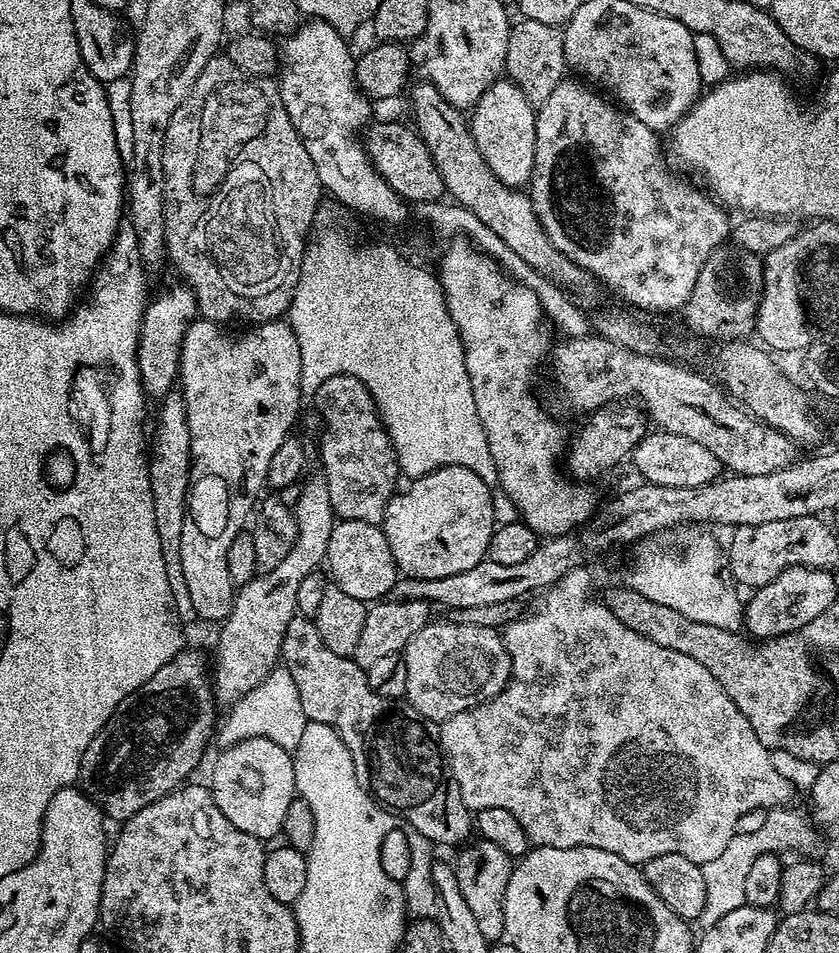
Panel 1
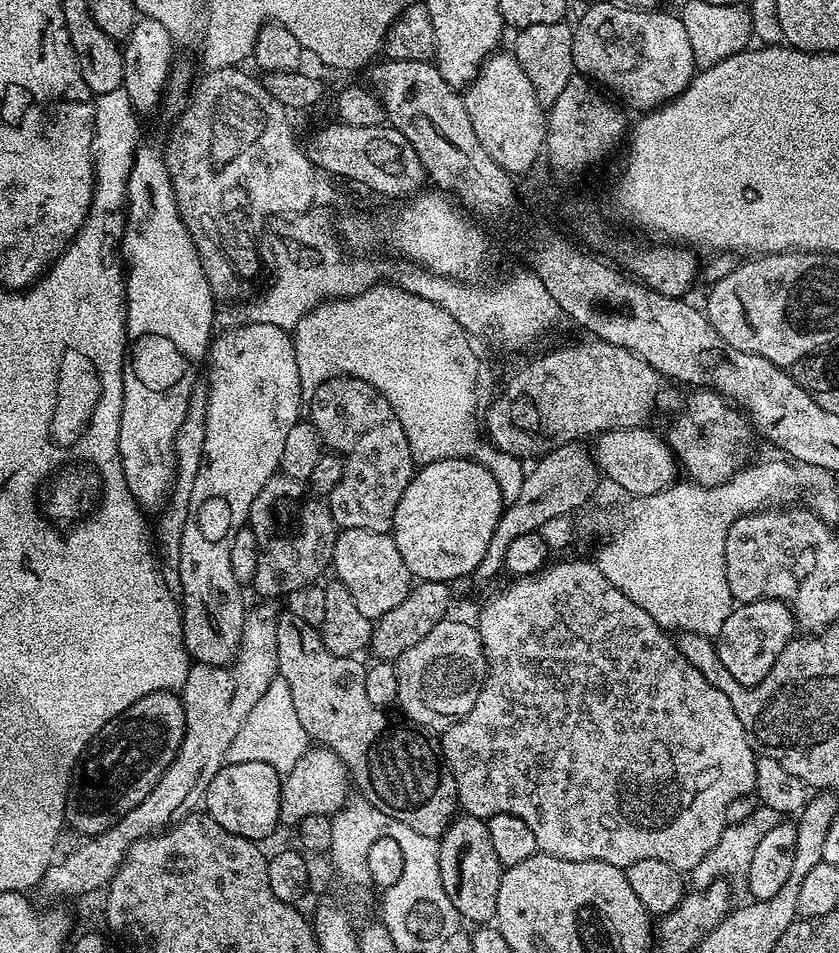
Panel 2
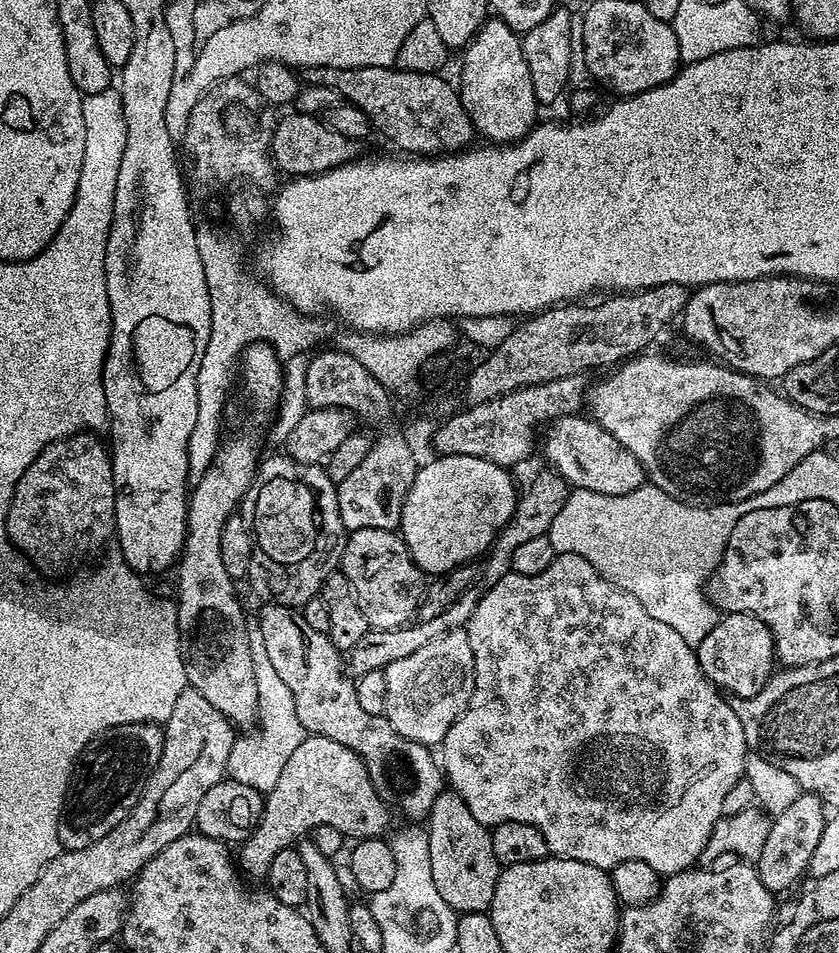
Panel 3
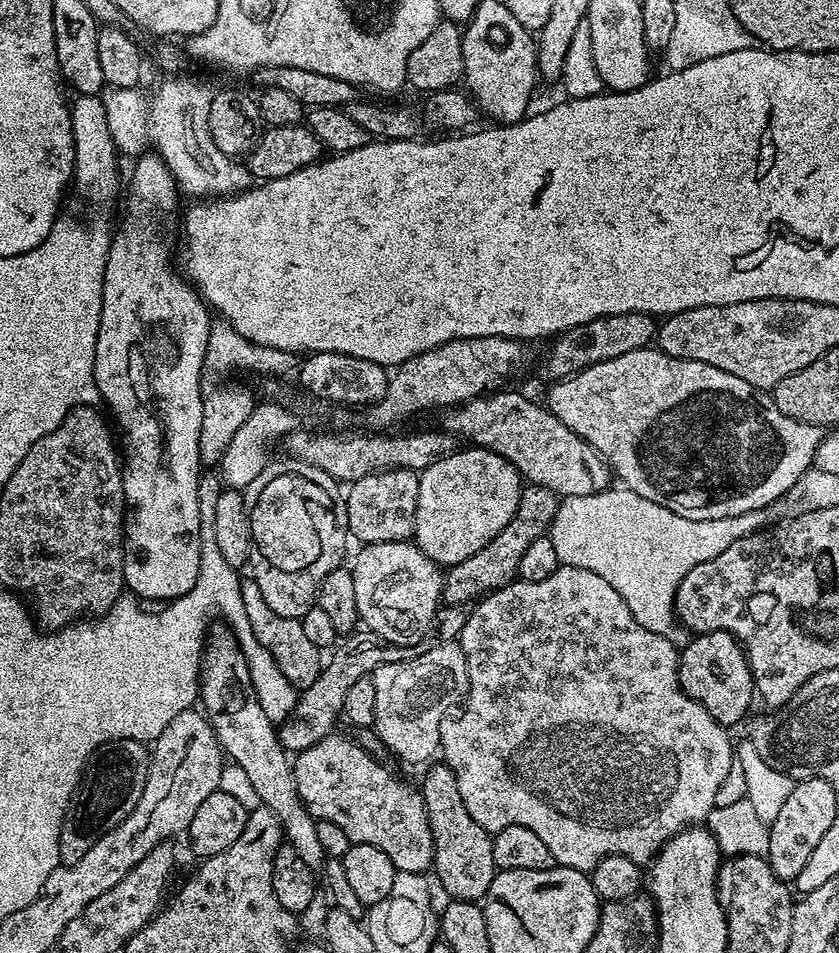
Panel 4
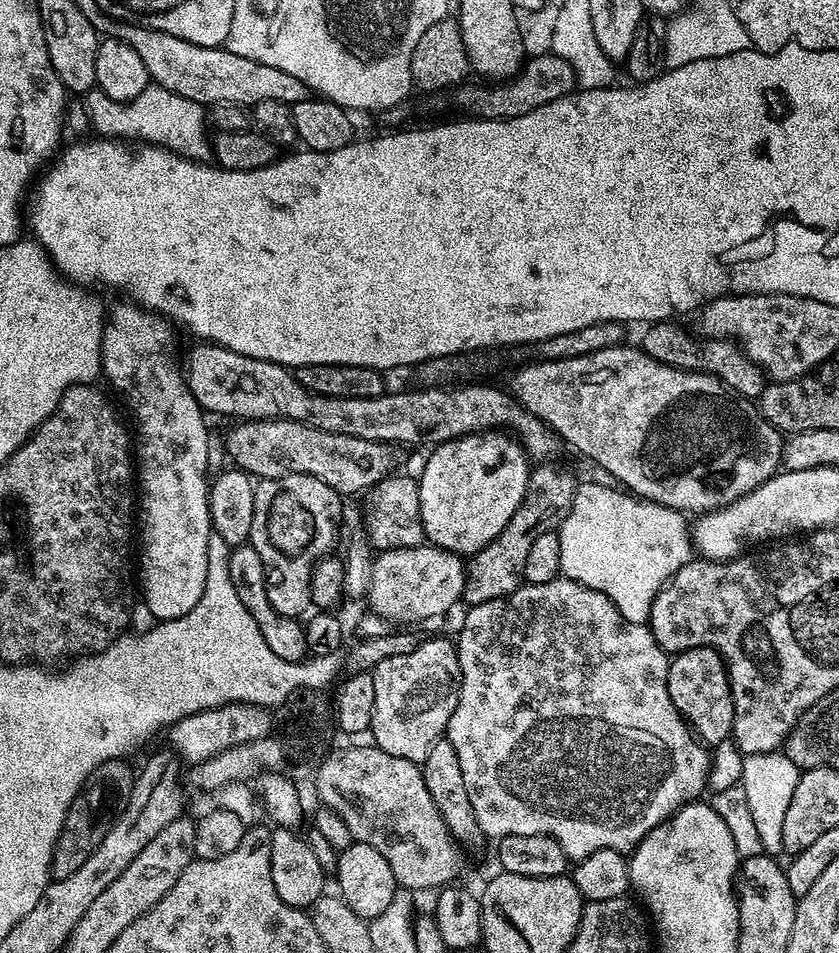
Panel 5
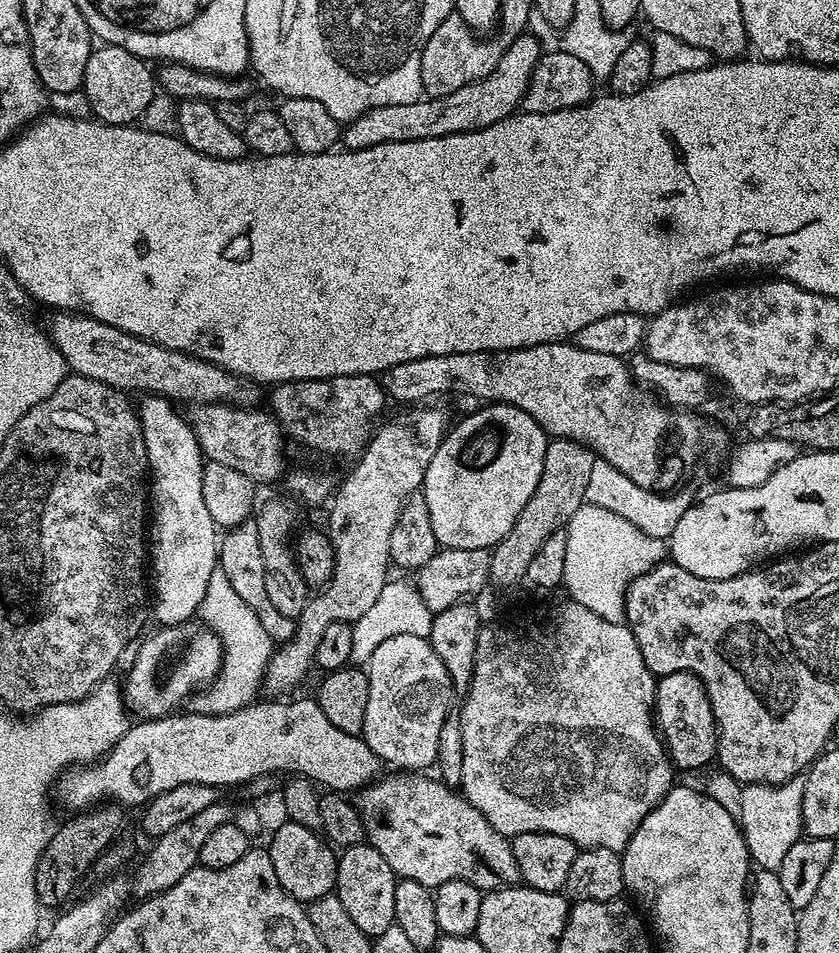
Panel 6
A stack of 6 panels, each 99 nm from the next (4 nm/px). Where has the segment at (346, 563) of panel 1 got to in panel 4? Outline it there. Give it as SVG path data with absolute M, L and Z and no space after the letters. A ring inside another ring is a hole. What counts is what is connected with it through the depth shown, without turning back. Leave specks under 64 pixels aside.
M378 542L363 545L359 550L350 567L363 627L381 636L386 644L417 644L436 623L436 614L442 607L444 572L415 542Z

